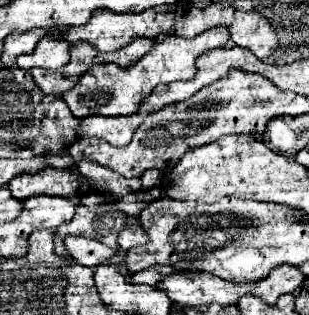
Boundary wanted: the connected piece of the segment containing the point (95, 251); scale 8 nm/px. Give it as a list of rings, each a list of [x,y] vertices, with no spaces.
[[[66,235],[62,239],[68,255],[78,263],[78,265],[86,265],[86,267],[94,267],[94,265],[102,265],[106,259],[110,259],[116,249],[106,247],[94,239],[86,239],[86,237],[76,237],[76,235]]]

